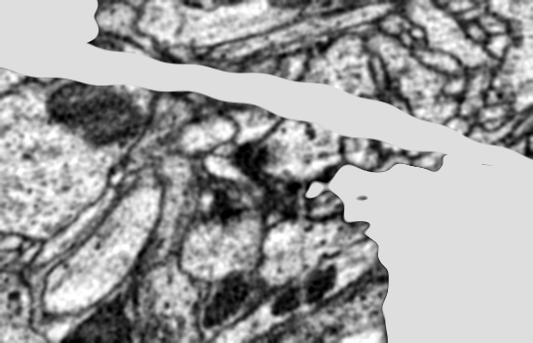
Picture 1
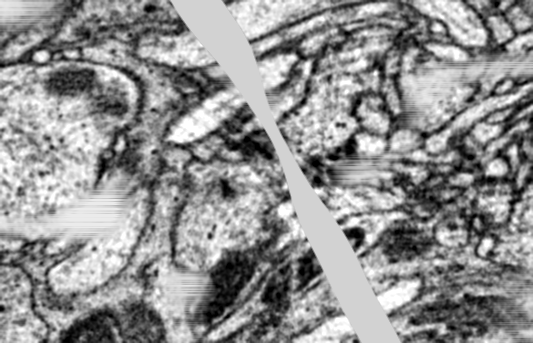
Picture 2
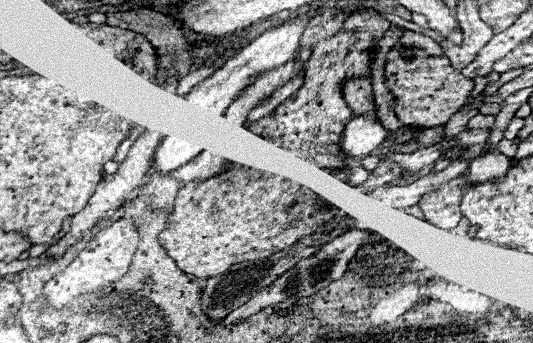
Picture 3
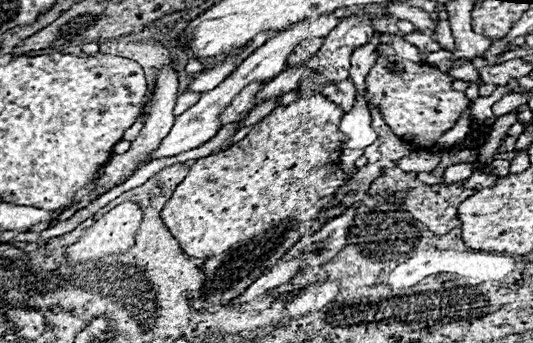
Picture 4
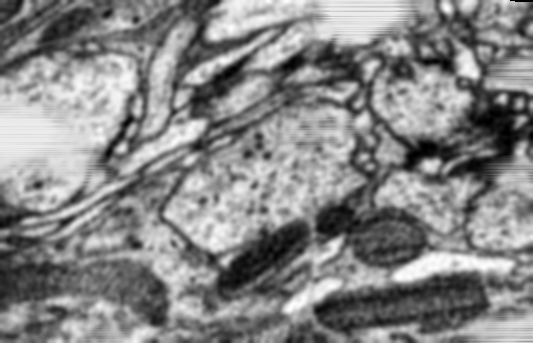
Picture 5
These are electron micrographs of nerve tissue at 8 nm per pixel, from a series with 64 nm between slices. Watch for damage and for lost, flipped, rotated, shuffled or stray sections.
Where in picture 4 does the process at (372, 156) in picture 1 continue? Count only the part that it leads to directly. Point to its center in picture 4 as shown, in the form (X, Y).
(344, 95)

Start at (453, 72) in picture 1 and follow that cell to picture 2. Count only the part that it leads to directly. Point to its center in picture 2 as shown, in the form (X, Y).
(449, 53)

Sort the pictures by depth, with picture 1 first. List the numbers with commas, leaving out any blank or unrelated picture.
1, 2, 3, 4, 5

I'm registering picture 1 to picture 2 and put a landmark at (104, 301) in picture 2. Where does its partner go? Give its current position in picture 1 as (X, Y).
(106, 307)

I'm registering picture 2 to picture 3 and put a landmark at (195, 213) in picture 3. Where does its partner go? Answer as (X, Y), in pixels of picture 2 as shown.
(203, 180)

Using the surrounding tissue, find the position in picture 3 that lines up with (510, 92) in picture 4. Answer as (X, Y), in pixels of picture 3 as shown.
(518, 73)

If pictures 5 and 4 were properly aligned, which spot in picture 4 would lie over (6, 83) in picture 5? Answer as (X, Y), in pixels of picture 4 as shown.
(8, 81)

